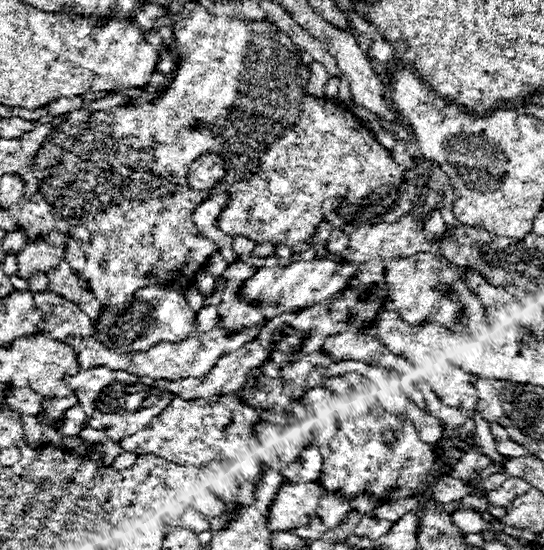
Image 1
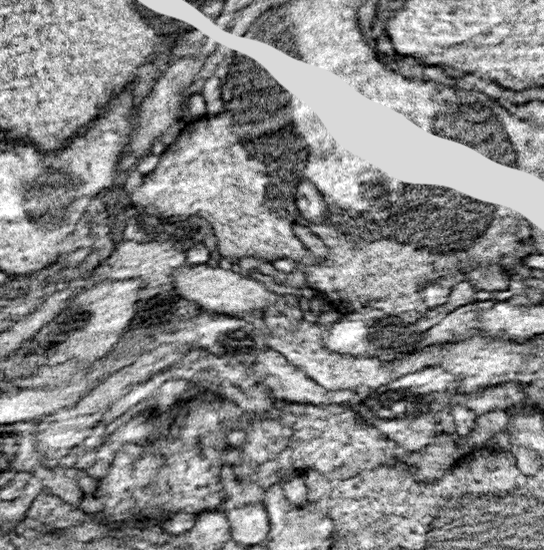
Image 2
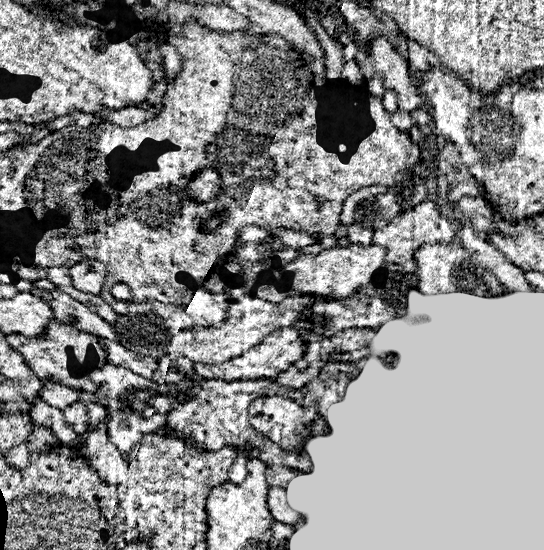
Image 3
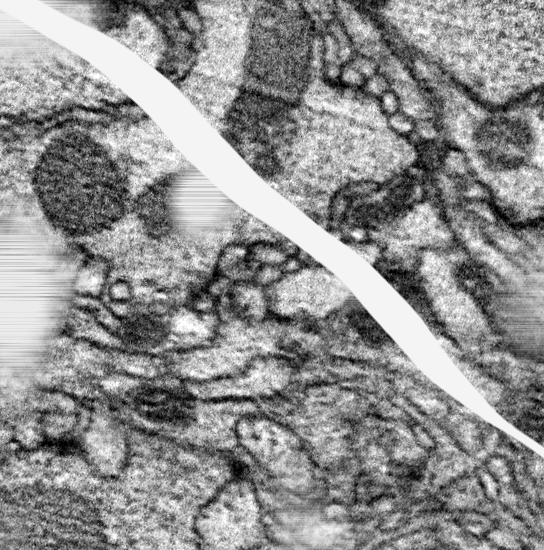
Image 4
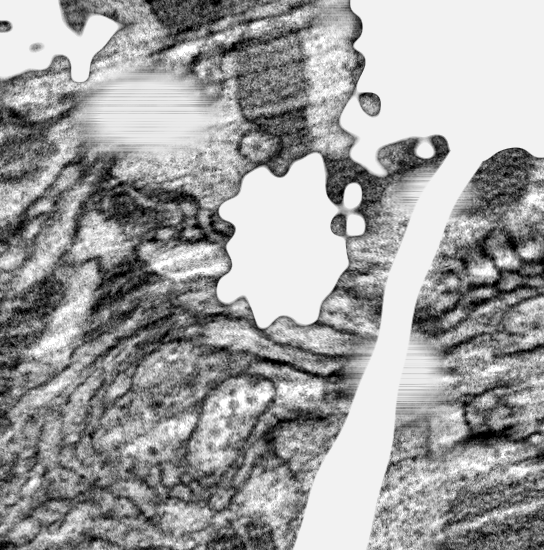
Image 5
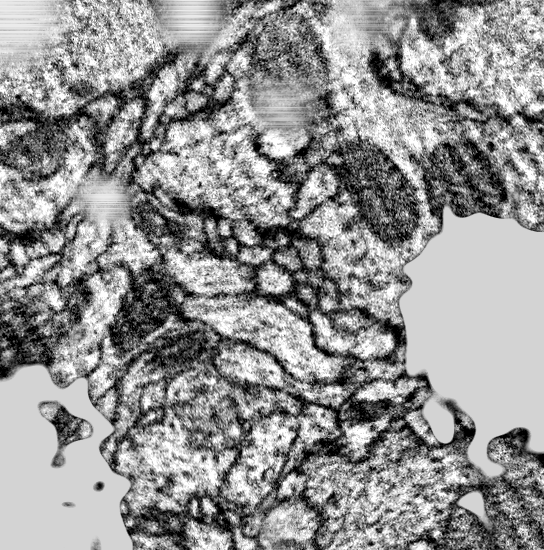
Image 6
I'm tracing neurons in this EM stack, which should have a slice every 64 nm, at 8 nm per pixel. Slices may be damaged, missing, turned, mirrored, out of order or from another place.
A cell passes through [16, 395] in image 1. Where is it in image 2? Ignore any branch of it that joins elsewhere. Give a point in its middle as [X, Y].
[495, 397]

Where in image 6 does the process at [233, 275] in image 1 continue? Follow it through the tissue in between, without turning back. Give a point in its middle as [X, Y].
[252, 255]

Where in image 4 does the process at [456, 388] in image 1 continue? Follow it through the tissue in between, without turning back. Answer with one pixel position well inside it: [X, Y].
[467, 433]

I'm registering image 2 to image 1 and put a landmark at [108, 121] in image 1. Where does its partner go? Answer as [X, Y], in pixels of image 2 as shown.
[438, 99]

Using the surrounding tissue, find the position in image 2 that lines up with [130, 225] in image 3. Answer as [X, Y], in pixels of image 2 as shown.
[382, 246]

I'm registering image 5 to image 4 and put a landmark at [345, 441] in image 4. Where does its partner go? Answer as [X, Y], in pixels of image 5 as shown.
[160, 410]

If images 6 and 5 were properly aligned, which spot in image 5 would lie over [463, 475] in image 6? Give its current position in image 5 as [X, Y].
[463, 479]

